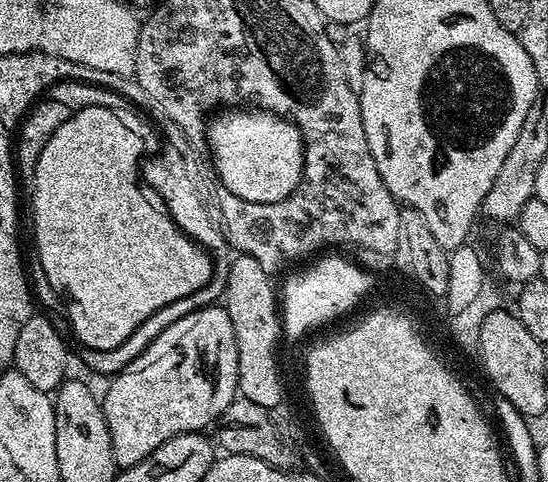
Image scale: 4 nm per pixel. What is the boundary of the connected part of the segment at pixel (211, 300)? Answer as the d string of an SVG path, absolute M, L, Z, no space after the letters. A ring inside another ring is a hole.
M165 146L158 156L146 155L143 160L143 180L146 185L149 183L153 187L154 194L162 200L160 203L163 205L164 211L168 212L173 219L173 223L194 244L201 245L209 253L213 261L213 277L202 288L195 290L195 294L187 294L187 298L179 298L179 302L171 302L167 306L163 306L163 310L151 314L151 318L147 318L145 324L141 324L133 331L127 346L111 350L82 347L80 349L81 360L93 372L116 374L125 371L132 365L136 356L145 355L147 346L151 346L151 342L155 342L155 338L159 338L159 334L163 334L163 330L167 330L167 326L171 326L179 318L187 318L187 314L191 314L195 310L216 305L224 297L231 263L229 241L225 239L225 236L217 236L217 228L213 228L213 220L209 220L209 212L205 212L205 196L201 196L201 192L197 192L197 184L193 184L193 180L197 180L197 176L193 176L193 172L189 172L189 168L185 168L185 155L186 153L177 146Z

